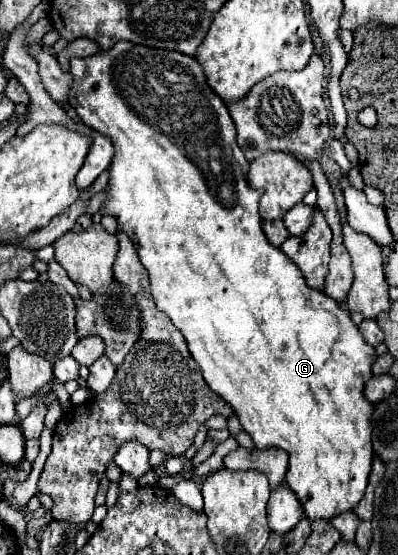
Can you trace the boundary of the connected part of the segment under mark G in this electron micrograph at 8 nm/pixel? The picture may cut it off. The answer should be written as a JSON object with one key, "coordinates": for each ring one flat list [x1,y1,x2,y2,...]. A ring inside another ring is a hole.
{"coordinates":[[122,41,122,43,114,45,110,51,100,51,86,59,72,59,70,73,74,77,70,105,76,109,76,113,80,115,80,119,86,125,90,125,98,133,104,133,106,137,110,137,114,143,114,149,116,149,112,167,110,167,110,181,106,187,108,205,104,203,102,215,106,215,106,213,114,215,118,221,118,231,124,231,134,241,138,257,140,257,142,265,148,269,152,297,154,297,156,307,172,319,172,323,178,327,178,331,182,331,182,335,188,343,188,351,190,351,192,359,198,363,198,367,202,369,202,375,208,381,208,387,214,389,224,401,228,401,232,405,232,409,236,411,236,415,242,423,242,429,246,433,250,433,250,437,254,439,254,445,258,449,278,447,290,455,286,485,298,495,306,517,310,521,316,517,328,519,342,511,352,511,354,505,364,495,366,481,368,481,368,475,372,469,372,457,374,457,372,433,370,433,370,425,368,425,370,413,372,413,372,403,368,403,364,399,362,389,364,389,364,383,372,377,370,367,376,359,376,353,374,353,374,347,364,341,358,327,352,323,348,311,340,309,340,305,334,299,326,297,322,291,308,287,300,269,278,247,274,247,266,241,266,235,262,233,262,219,258,215,260,193,258,193,258,189,250,187,250,183,246,181,248,161,246,161,244,153,240,151,240,147,236,145,236,129,234,129,232,117,228,115,226,103,210,89,210,85,202,73,202,67,194,57,182,55,178,51,164,51,164,49,134,45,128,41],[198,161,206,161,204,169,200,169]]}

